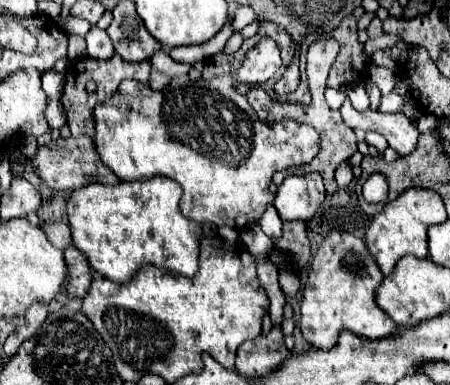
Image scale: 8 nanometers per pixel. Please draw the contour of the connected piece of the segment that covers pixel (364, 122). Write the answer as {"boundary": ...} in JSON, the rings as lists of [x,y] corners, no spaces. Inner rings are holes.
{"boundary":[[[346,100],[340,108],[344,122],[350,128],[362,128],[364,132],[374,130],[382,136],[386,136],[388,144],[402,156],[414,152],[416,148],[416,140],[418,140],[418,130],[416,126],[402,114],[382,114],[378,110],[368,110],[368,112],[358,112],[352,108],[352,104]]]}

